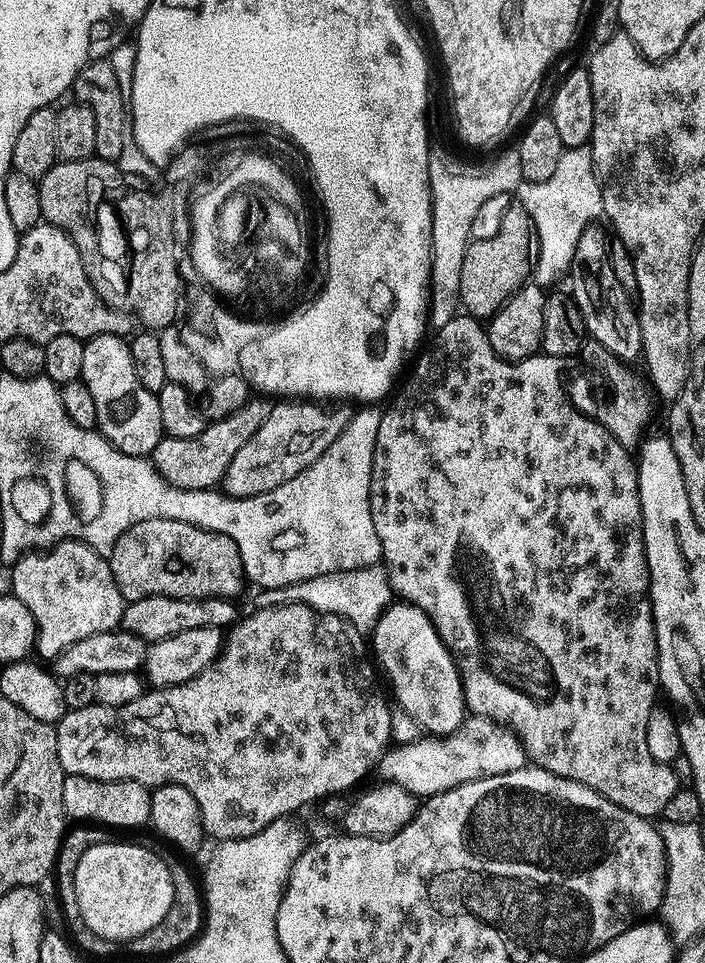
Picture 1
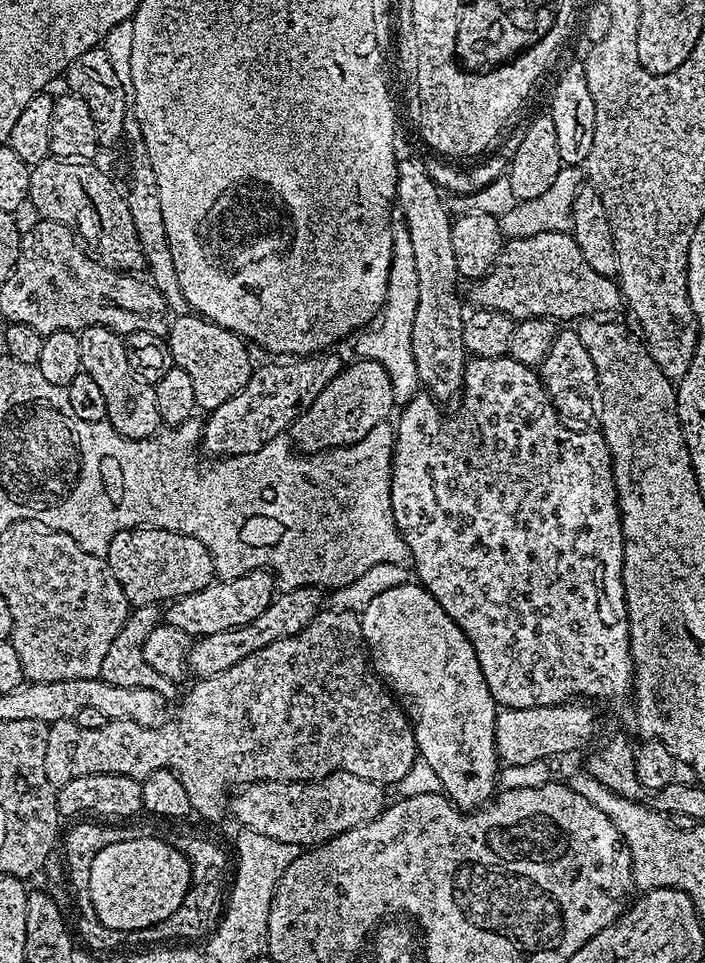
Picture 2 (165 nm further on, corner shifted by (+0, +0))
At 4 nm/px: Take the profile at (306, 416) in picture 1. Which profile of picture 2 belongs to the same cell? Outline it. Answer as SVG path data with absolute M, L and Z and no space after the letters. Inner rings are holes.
M357 359L355 363L349 368L348 365L341 367L340 373L324 387L322 394L318 394L318 398L314 398L314 402L292 424L291 443L301 453L319 454L345 448L347 444L366 438L374 426L385 423L393 415L392 386L386 370L372 360Z

